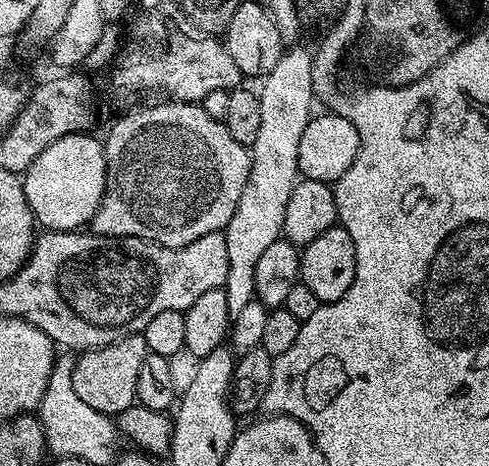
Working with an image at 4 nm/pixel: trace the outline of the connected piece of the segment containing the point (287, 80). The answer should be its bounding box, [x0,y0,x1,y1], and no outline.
[222,46,314,319]

